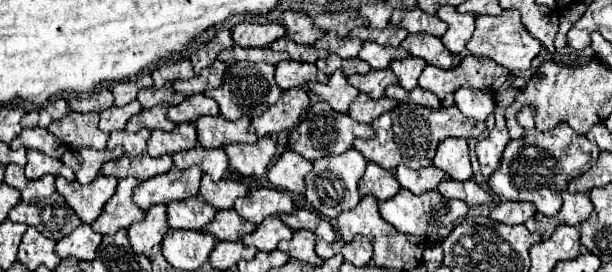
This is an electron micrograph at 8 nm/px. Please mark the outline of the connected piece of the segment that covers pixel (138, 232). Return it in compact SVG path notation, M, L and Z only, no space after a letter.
M153 205L147 211L147 217L135 225L129 227L129 241L131 247L143 255L149 255L153 249L157 249L167 235L167 207L165 205Z

